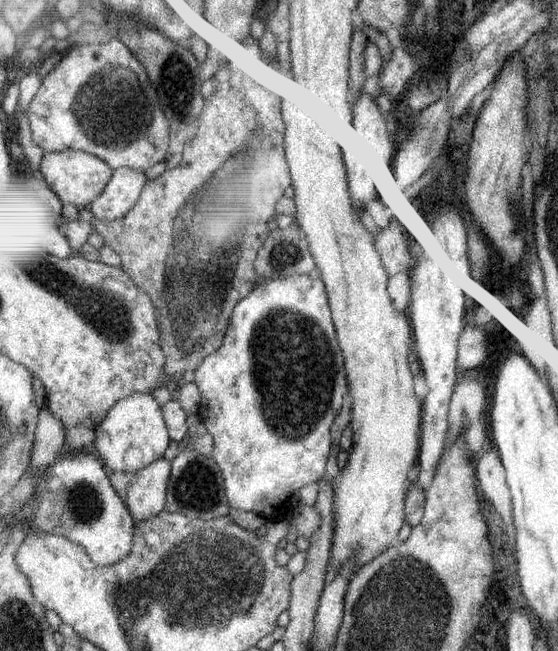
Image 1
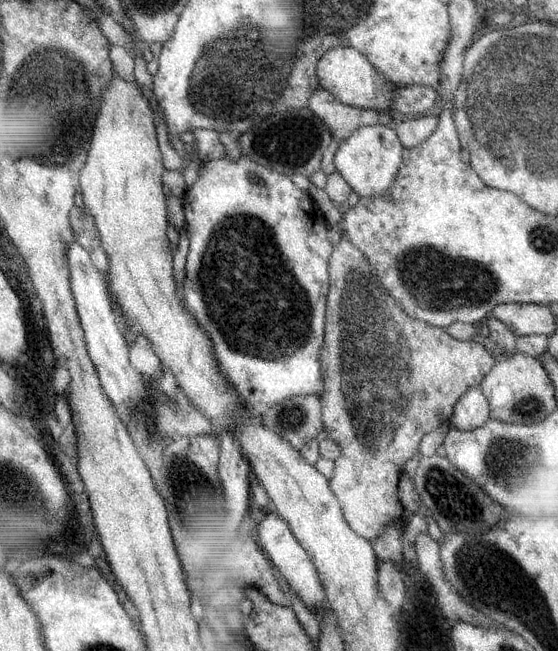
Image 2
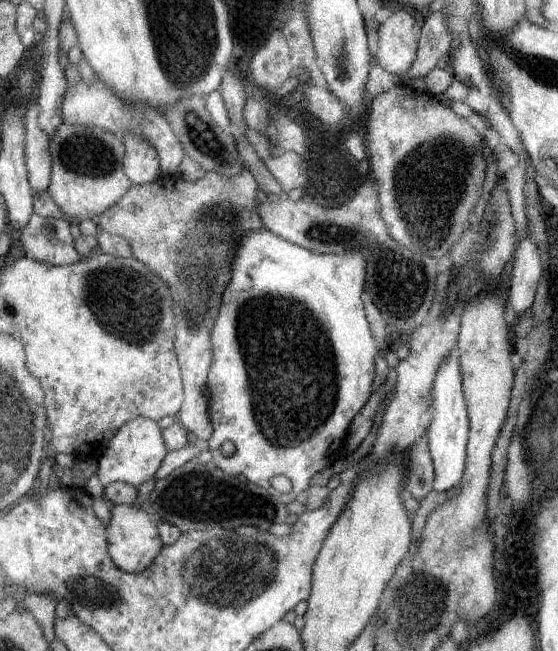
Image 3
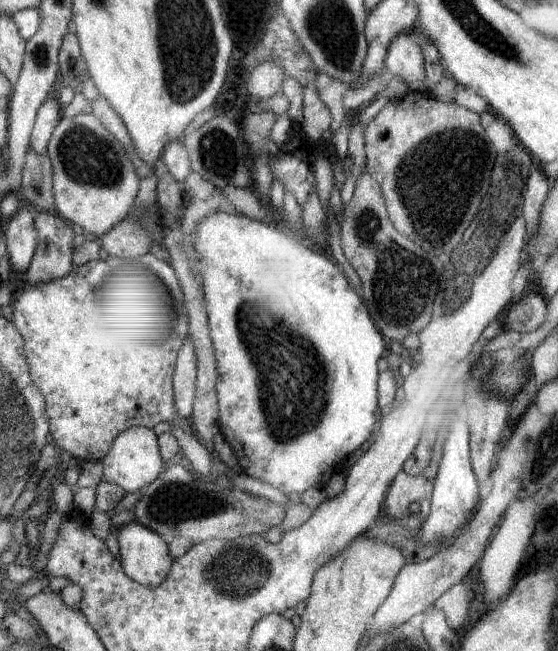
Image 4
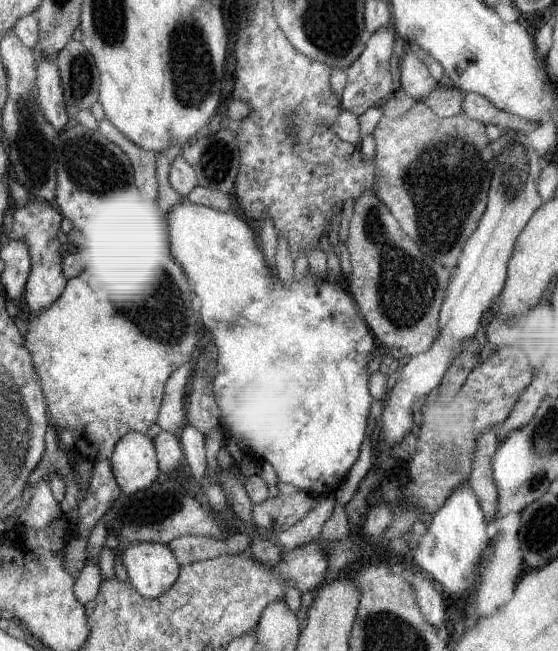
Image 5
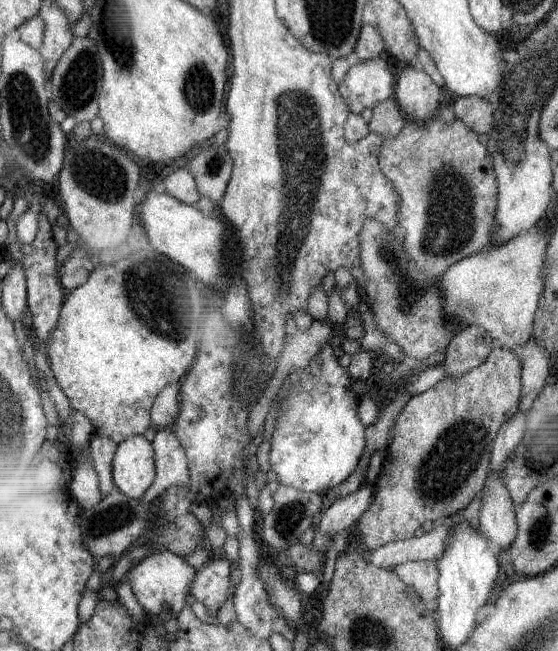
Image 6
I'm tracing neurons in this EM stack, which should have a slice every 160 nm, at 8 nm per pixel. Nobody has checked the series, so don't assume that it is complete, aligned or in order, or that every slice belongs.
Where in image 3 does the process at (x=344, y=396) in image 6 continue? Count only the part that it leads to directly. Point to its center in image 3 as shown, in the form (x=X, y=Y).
(x=295, y=359)

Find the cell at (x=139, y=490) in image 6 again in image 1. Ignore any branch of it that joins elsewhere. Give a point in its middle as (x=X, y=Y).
(x=135, y=435)

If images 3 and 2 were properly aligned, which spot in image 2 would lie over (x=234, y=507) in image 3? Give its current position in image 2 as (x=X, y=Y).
(x=251, y=141)

